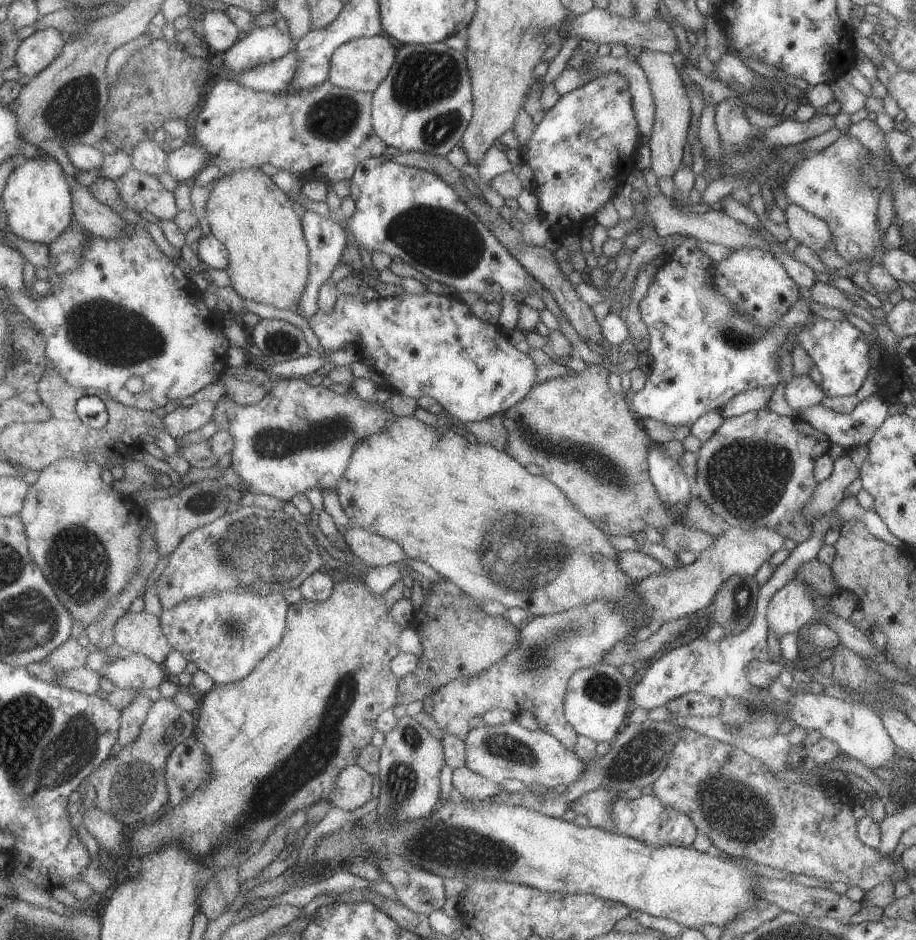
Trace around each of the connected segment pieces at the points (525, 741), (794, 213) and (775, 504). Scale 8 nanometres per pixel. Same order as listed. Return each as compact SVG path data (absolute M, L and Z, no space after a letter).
M515 720L505 725L478 723L462 741L465 747L464 767L494 783L515 778L525 785L542 784L553 790L559 784L570 785L584 773L584 763L552 734L539 729L530 731Z
M787 202L784 210L785 223L793 237L800 245L803 244L811 250L832 248L832 236L828 226L821 220L816 219L812 214L806 213L800 206Z
M767 407L722 420L721 426L700 444L696 456L694 493L713 514L720 516L730 527L752 531L767 527L784 539L799 543L811 536L811 522L801 518L804 504L813 496L818 482L812 470L815 459L830 448L828 438L809 423L797 417L778 415Z

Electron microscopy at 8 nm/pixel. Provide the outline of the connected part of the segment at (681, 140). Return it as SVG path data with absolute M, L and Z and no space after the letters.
M651 49L639 50L640 53L636 61L646 76L654 100L652 131L647 142L645 142L650 148L650 168L657 179L659 177L671 177L681 164L681 153L687 140L687 128L692 113L689 109L689 98L685 93L677 69L673 67L670 55Z

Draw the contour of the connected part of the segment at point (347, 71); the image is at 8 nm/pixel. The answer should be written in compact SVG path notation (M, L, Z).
M387 34L353 39L335 51L330 70L331 82L346 89L375 92L389 76L396 56L397 43Z

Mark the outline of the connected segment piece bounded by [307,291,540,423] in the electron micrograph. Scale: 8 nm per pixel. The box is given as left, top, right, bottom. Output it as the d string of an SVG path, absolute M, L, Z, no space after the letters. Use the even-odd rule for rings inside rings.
M403 291L399 295L393 296L393 298L377 297L377 299L368 301L363 298L365 294L366 293L357 293L356 295L350 295L341 293L335 303L335 308L333 308L331 312L319 310L315 316L312 316L307 321L319 340L319 346L322 347L327 355L337 352L337 350L341 350L341 348L345 348L346 344L349 344L358 352L359 358L371 358L371 360L375 360L375 369L389 385L391 392L401 393L406 397L414 399L419 398L419 396L431 396L435 402L438 402L442 406L442 410L448 412L453 418L459 420L459 422L466 423L474 420L483 420L493 415L503 414L508 408L511 408L514 404L523 400L523 397L535 386L535 384L538 385L540 383L539 379L536 380L536 368L531 356L515 349L493 324L483 322L481 319L475 317L469 310L469 307L467 307L463 300L457 295L441 296L429 291L423 291L419 294L412 295Z

